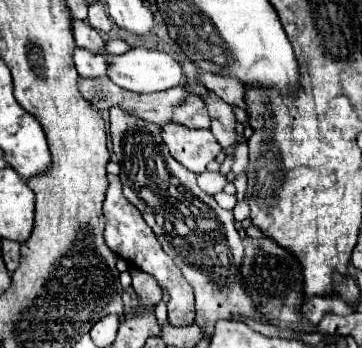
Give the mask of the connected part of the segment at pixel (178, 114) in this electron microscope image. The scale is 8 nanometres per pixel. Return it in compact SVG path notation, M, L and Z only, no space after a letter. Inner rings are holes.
M194 94L186 96L186 100L174 108L172 122L188 128L210 128L210 116L204 100Z

